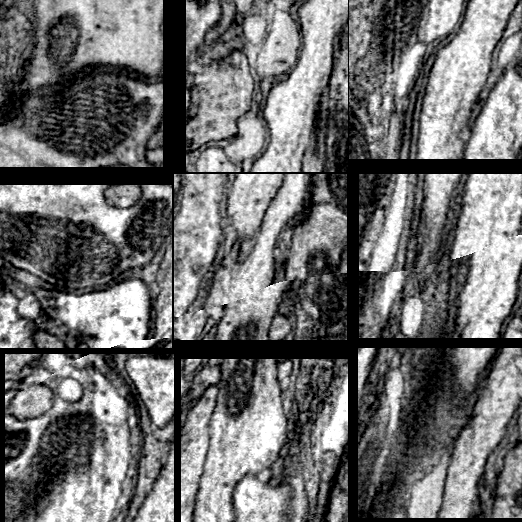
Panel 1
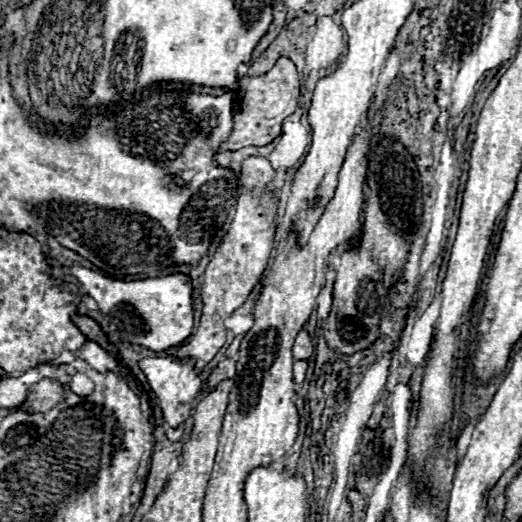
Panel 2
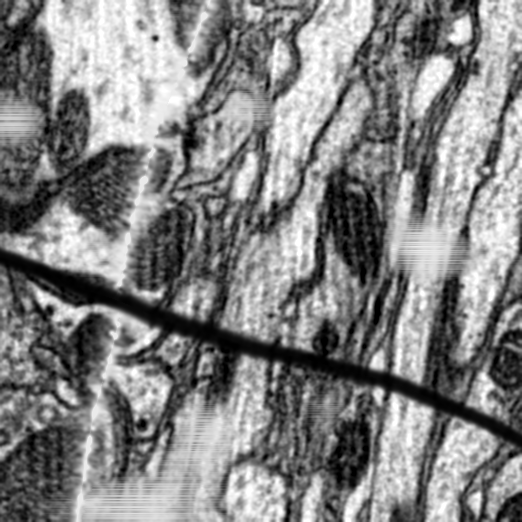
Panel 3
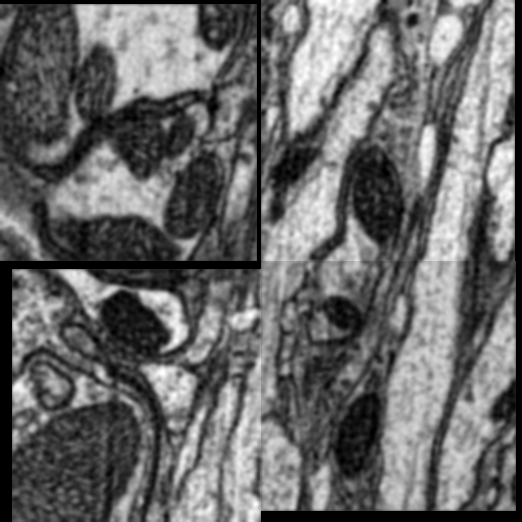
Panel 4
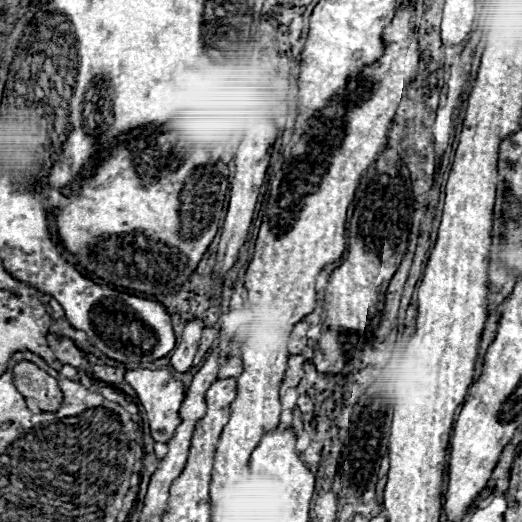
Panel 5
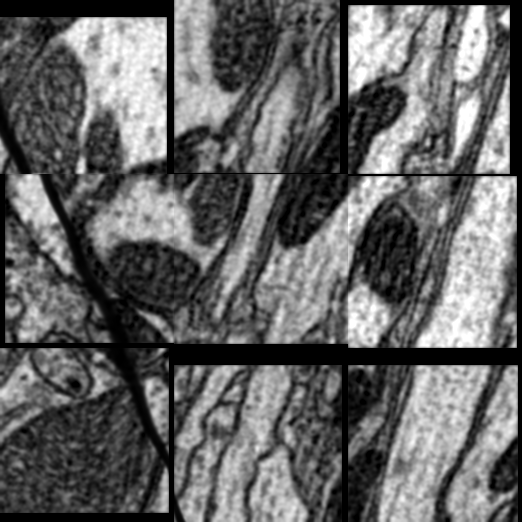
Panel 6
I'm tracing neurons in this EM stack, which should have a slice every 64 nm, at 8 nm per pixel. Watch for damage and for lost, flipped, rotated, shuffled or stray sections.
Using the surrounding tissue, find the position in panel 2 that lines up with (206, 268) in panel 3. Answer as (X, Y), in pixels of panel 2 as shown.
(255, 226)

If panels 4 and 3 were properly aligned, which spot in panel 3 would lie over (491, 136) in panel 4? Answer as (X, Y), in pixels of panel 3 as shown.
(475, 180)

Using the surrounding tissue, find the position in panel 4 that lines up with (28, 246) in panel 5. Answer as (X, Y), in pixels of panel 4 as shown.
(27, 238)

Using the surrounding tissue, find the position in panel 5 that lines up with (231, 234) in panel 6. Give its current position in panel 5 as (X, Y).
(222, 226)

